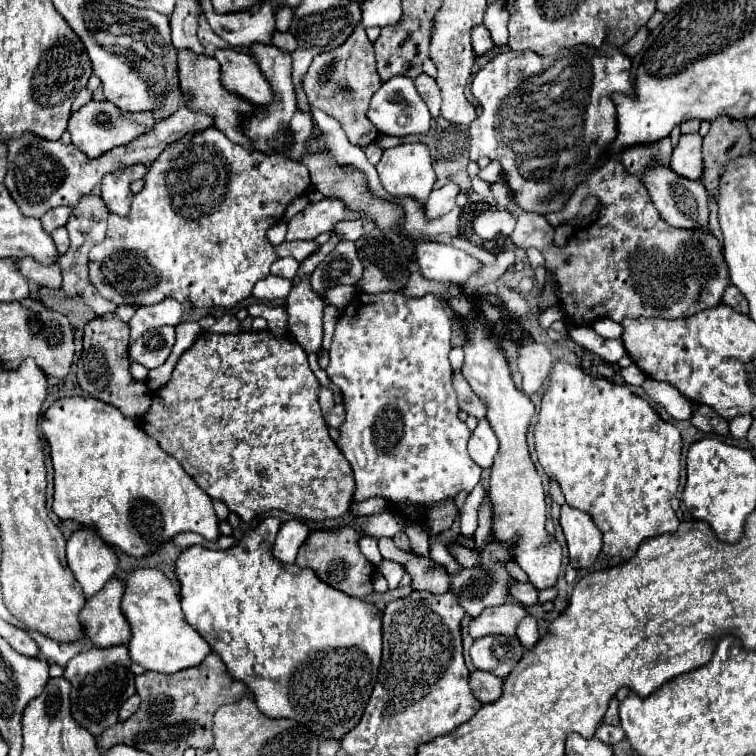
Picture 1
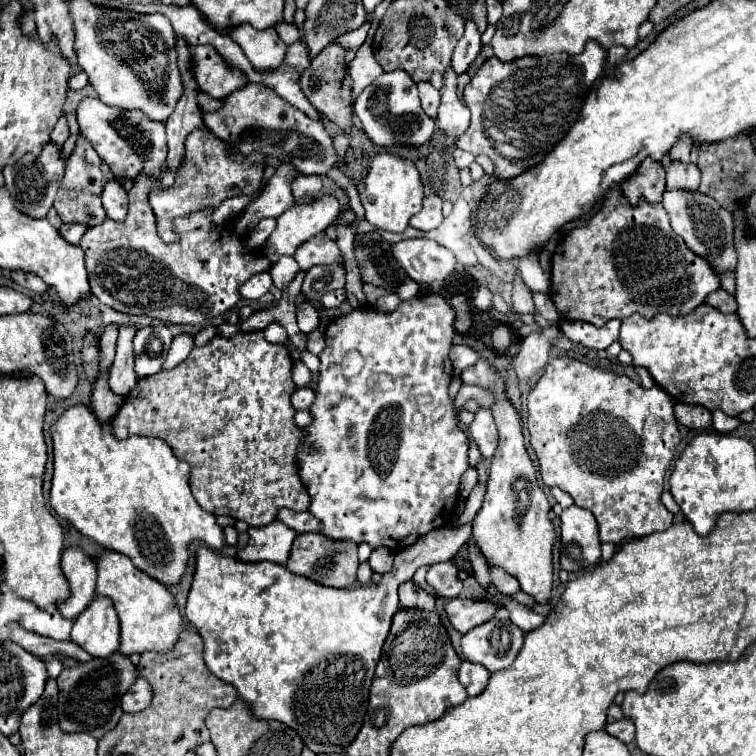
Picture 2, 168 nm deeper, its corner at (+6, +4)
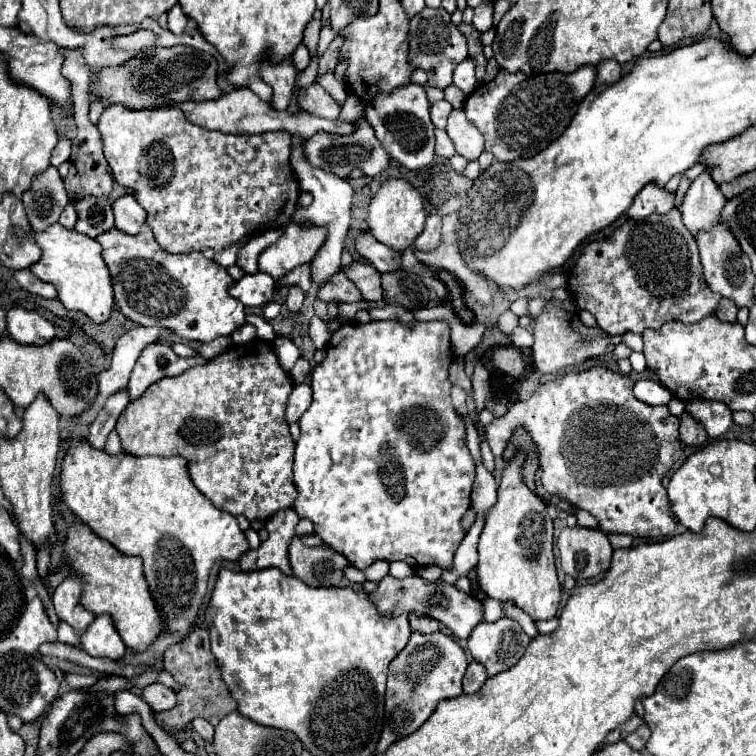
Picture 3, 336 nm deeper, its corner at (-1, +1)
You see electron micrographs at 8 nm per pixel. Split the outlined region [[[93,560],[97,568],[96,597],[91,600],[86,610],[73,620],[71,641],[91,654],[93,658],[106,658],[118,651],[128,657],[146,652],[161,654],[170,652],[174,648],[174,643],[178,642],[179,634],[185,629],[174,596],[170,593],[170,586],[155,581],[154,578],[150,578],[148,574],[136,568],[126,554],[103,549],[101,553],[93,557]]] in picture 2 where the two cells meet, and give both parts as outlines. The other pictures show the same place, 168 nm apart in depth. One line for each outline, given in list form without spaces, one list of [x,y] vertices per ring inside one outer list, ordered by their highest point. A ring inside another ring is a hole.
[[[103,549],[101,553],[93,557],[93,560],[97,568],[95,595],[109,598],[118,615],[120,624],[120,653],[123,656],[129,657],[132,654],[141,655],[146,652],[158,652],[161,654],[170,652],[174,648],[174,643],[178,642],[179,634],[185,629],[181,613],[174,601],[174,596],[170,593],[170,586],[155,581],[154,578],[150,578],[148,574],[136,568],[131,558],[126,554]]]
[[[96,596],[91,600],[86,610],[73,620],[70,639],[88,654],[91,654],[93,658],[106,658],[119,651],[120,624],[114,605],[109,598]]]

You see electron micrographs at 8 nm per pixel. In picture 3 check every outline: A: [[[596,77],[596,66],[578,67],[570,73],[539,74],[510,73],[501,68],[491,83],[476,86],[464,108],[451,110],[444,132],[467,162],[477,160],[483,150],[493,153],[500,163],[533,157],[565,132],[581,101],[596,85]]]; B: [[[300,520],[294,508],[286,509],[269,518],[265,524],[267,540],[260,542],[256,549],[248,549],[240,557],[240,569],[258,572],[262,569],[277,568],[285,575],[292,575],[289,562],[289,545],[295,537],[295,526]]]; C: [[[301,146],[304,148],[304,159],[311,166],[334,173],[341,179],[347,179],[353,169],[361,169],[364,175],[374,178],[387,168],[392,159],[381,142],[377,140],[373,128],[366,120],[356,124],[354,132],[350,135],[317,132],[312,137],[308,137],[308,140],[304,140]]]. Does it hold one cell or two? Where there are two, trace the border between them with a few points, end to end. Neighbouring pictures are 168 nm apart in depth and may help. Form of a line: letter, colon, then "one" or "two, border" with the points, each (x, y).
A: two, border (464, 108), (466, 118), (483, 137), (484, 149)
B: one
C: one

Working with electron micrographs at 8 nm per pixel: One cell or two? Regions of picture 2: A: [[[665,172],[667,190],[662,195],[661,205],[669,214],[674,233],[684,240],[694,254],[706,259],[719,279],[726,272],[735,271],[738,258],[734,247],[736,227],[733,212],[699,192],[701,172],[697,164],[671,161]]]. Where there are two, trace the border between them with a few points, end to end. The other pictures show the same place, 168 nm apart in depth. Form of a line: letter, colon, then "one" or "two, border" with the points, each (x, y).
A: two, border (667, 189), (687, 192), (698, 191)

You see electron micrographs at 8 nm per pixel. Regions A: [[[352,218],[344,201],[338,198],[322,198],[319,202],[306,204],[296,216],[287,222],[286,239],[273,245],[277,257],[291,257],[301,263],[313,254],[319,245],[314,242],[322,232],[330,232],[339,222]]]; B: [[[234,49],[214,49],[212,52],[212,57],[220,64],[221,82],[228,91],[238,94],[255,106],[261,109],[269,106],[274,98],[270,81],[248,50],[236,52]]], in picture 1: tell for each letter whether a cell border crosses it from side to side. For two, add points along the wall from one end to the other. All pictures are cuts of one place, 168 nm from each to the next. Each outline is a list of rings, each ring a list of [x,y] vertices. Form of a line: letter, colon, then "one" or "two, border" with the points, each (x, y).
A: two, border (285, 241), (304, 239), (312, 241)
B: one

